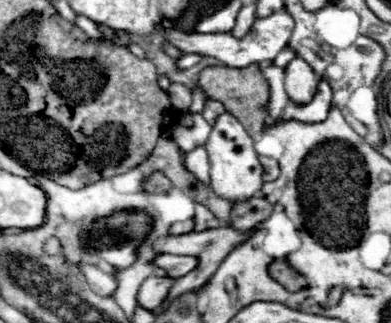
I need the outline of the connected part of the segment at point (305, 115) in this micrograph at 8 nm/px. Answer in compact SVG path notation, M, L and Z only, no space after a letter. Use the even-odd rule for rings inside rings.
M321 80L317 94L313 96L313 100L305 106L297 106L297 104L287 104L285 112L283 112L283 120L299 120L299 122L323 122L327 118L331 110L331 86Z

